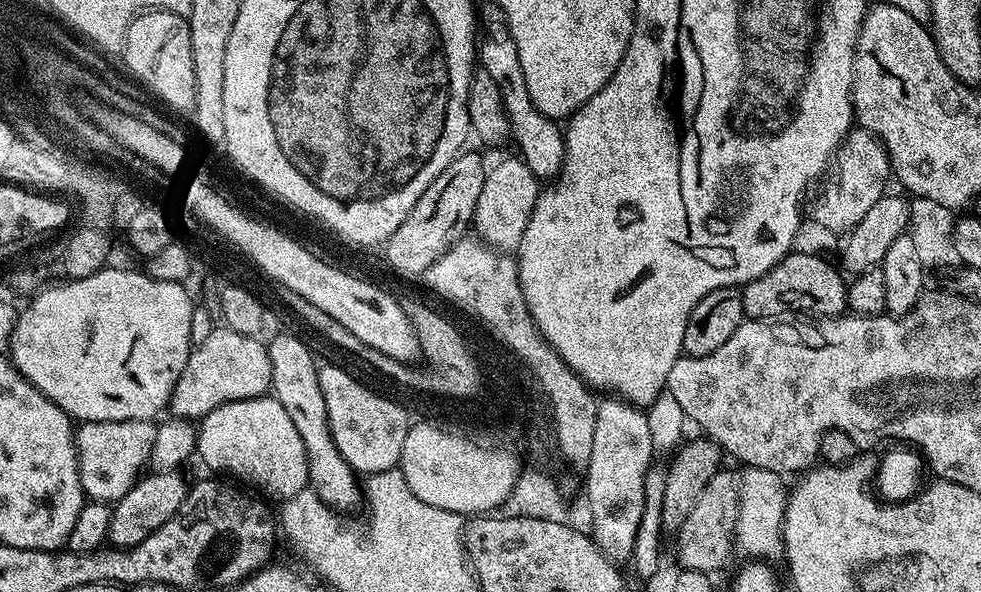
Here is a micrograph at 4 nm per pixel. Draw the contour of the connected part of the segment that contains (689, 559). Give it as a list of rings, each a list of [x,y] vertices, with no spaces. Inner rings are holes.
[[[721,470],[706,482],[706,490],[698,494],[698,502],[694,502],[694,510],[686,517],[686,522],[674,534],[676,540],[676,556],[680,559],[681,569],[689,568],[709,574],[716,571],[734,552],[736,535],[736,516],[740,513],[740,482],[741,477],[727,470]]]

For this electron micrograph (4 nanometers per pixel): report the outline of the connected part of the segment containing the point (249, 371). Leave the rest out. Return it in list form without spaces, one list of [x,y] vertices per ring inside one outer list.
[[[216,326],[203,340],[193,347],[192,352],[188,355],[186,366],[172,391],[170,412],[173,417],[196,422],[224,403],[263,397],[271,387],[272,367],[270,366],[270,358],[268,357],[265,341],[255,336],[238,334],[234,330],[223,326]]]

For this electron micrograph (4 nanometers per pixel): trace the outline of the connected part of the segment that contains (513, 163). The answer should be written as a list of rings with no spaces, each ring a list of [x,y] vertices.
[[[511,155],[485,171],[482,194],[478,194],[478,206],[472,215],[475,235],[487,247],[509,254],[519,249],[522,234],[526,234],[526,222],[530,222],[530,214],[534,214],[534,206],[542,191],[541,181],[536,179],[530,166],[526,166],[519,155]]]

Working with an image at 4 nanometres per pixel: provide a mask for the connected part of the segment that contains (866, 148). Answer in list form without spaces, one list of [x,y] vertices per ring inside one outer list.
[[[856,126],[837,150],[834,168],[835,164],[836,177],[823,181],[824,189],[812,204],[812,220],[828,232],[847,234],[858,226],[858,222],[862,222],[862,218],[866,218],[870,206],[874,206],[878,198],[885,196],[887,188],[884,187],[887,186],[888,180],[890,184],[892,163],[889,162],[888,152],[879,138],[873,132]]]

